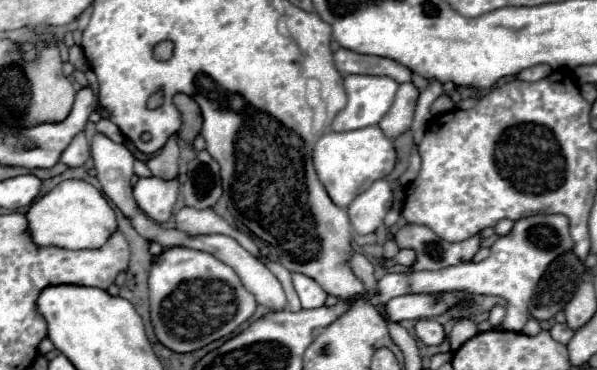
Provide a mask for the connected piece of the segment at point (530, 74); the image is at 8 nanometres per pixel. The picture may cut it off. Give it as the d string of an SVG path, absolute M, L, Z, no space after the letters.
M537 64L537 66L531 66L531 68L521 70L515 78L519 78L519 80L541 80L541 78L545 78L549 72L551 72L551 66L547 66L547 64Z

